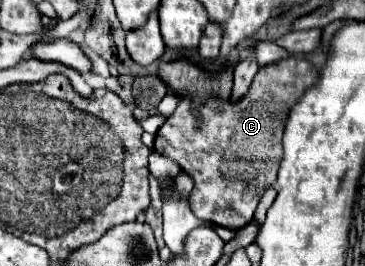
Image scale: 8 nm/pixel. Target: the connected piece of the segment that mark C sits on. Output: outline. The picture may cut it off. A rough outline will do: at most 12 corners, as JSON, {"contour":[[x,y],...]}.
{"contour":[[262,65],[236,103],[190,97],[154,149],[194,175],[190,207],[226,229],[276,181],[286,121],[316,79]]}

